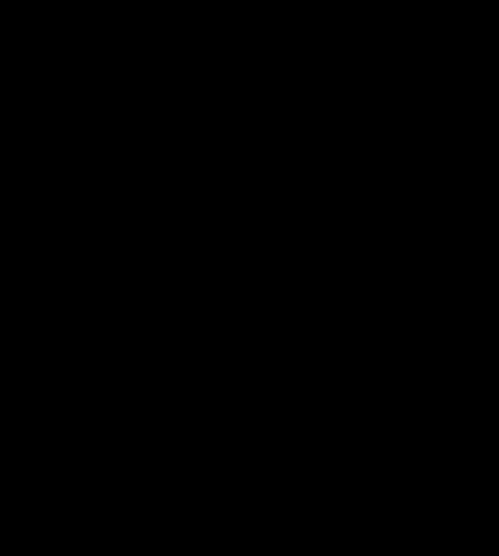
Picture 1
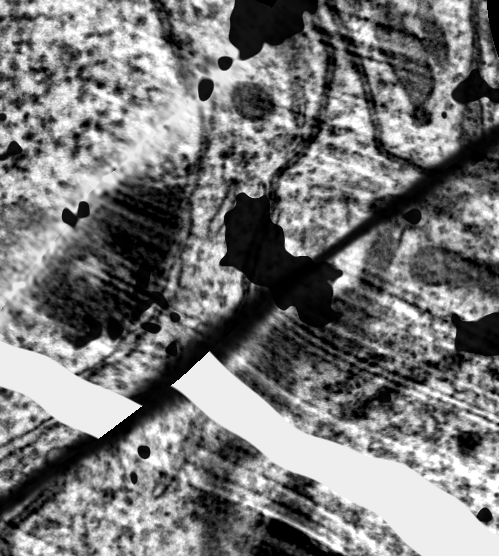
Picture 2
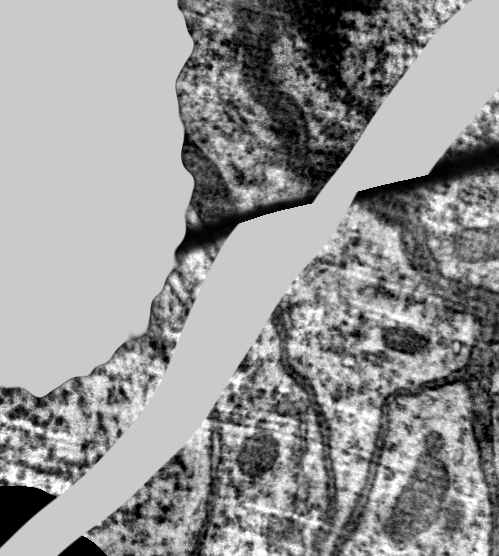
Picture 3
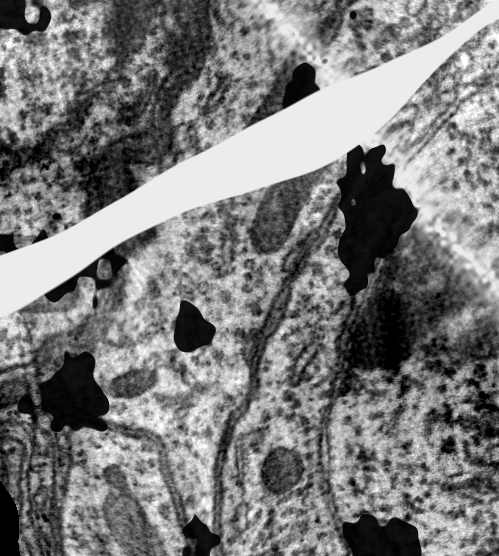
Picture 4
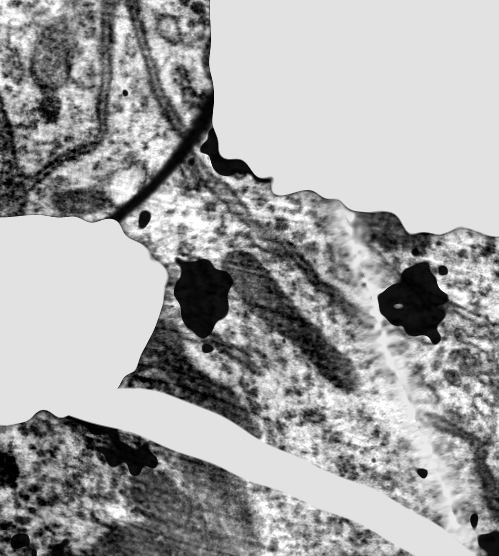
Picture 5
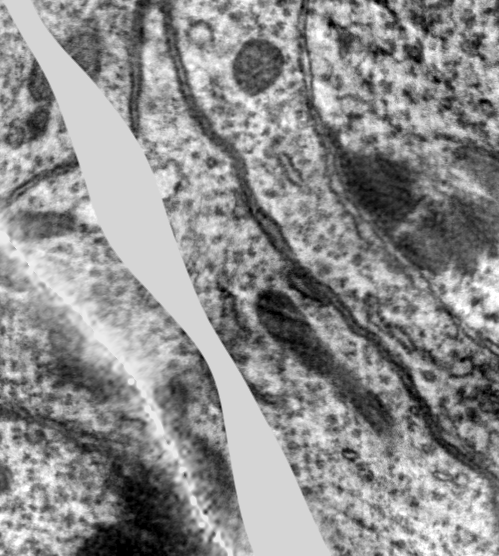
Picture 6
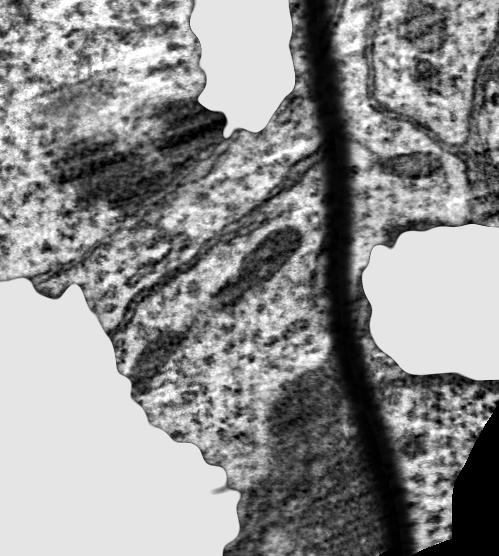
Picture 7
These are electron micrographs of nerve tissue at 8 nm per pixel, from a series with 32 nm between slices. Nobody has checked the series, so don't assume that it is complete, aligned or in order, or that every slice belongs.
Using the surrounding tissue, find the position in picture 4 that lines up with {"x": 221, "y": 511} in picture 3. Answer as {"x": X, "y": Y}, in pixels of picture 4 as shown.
{"x": 320, "y": 511}

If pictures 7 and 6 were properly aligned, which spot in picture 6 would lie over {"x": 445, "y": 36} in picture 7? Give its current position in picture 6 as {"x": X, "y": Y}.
{"x": 29, "y": 80}

